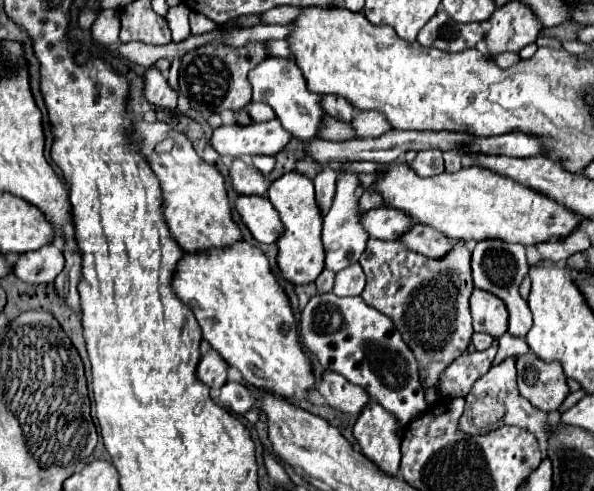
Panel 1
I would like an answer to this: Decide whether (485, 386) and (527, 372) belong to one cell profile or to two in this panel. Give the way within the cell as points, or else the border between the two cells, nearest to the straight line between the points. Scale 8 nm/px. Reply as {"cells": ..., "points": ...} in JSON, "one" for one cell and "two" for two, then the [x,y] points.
{"cells":"two","points":[[515,360],[520,395],[523,395],[534,407],[551,415]]}

